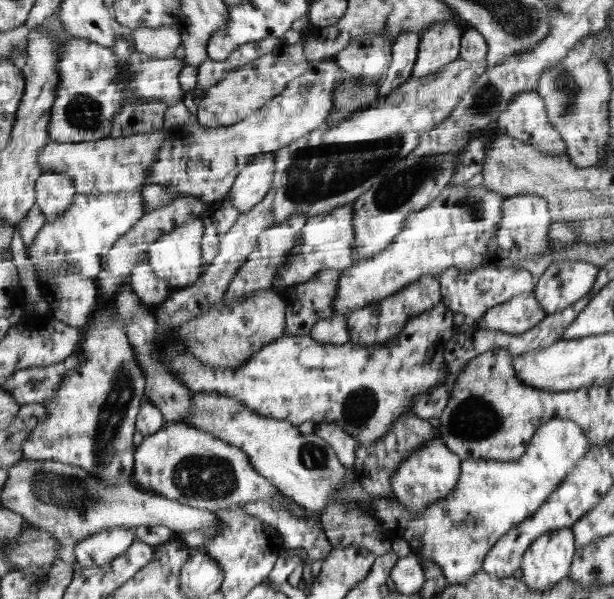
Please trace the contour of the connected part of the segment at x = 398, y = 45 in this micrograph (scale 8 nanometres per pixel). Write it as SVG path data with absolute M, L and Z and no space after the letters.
M416 31L400 33L392 43L392 60L386 75L379 82L379 95L387 97L394 89L405 83L412 75L418 54L420 34Z

